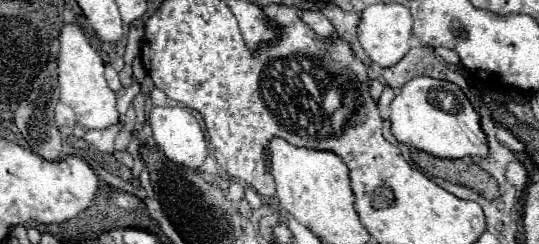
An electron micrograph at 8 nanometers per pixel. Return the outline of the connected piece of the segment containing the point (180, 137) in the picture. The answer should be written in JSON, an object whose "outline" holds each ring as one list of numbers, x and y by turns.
{"outline":[[152,108,148,124,158,148,166,154,166,158,188,168,202,166,208,146,198,120,188,108]]}

